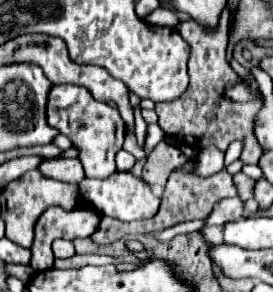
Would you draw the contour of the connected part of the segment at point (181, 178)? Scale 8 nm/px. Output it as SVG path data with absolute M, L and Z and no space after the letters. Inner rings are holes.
M189 160L185 162L181 168L177 168L171 176L169 176L169 182L165 186L165 192L163 192L163 200L161 200L161 210L159 214L155 214L155 218L151 220L139 220L139 222L121 222L115 218L108 216L102 216L101 219L107 219L107 226L105 222L99 226L98 230L91 235L91 239L98 244L109 244L115 242L127 234L147 234L147 232L161 232L169 226L175 226L179 222L189 222L189 220L203 220L207 218L207 214L211 214L213 206L223 200L223 198L233 198L237 196L237 190L235 190L235 184L239 188L239 198L243 202L253 198L253 189L255 186L255 180L253 178L247 178L245 174L235 174L231 176L229 172L219 172L219 174L213 174L213 176L199 176L195 174L195 162ZM235 178L235 182L233 182ZM118 229L119 233L118 233Z

